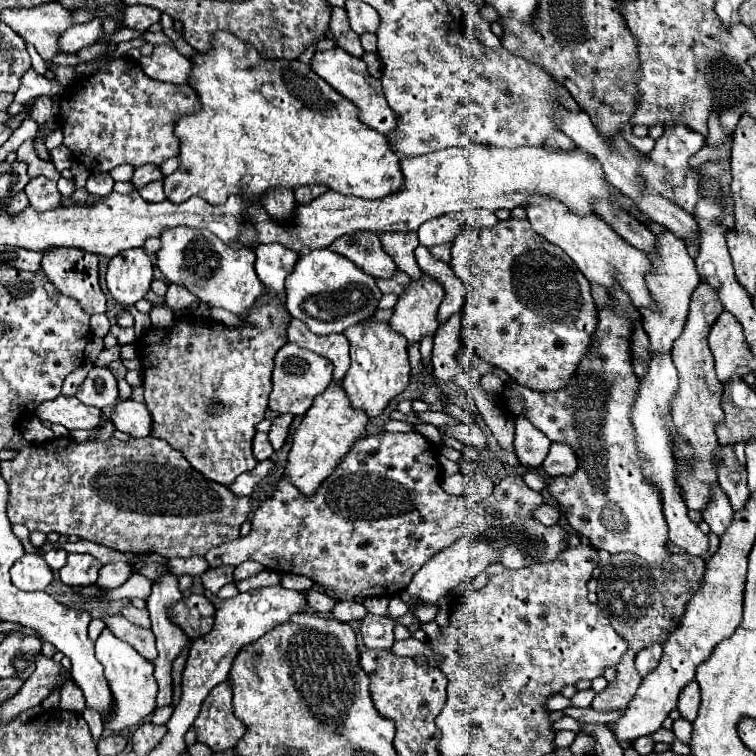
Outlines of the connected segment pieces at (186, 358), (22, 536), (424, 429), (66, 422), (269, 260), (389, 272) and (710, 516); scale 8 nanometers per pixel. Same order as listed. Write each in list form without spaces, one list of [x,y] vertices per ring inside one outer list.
[[[266,295],[250,309],[244,327],[224,327],[214,321],[194,327],[192,317],[186,315],[168,329],[148,329],[136,347],[142,357],[144,403],[152,415],[150,435],[168,441],[198,473],[222,485],[230,485],[238,475],[254,469],[258,461],[252,455],[250,441],[268,409],[274,357],[286,343],[284,331],[288,321],[290,313],[282,307],[278,297]]]
[[[12,525],[13,533],[21,540],[26,553],[38,553],[38,548],[30,543],[30,531],[24,525]]]
[[[421,423],[415,425],[415,431],[424,435],[432,444],[441,444],[442,438],[437,427],[428,423]]]
[[[58,395],[52,401],[44,401],[36,409],[36,415],[42,421],[58,423],[58,425],[66,427],[68,431],[74,431],[74,429],[92,431],[92,429],[96,429],[100,425],[102,411],[94,409],[94,407],[88,407],[88,405],[82,405],[76,397]]]
[[[258,245],[256,253],[256,273],[260,281],[276,293],[284,293],[284,281],[294,271],[298,253],[286,249],[284,245]]]
[[[354,233],[354,237],[340,237],[330,245],[330,249],[348,257],[362,271],[378,279],[394,277],[396,271],[400,271],[396,261],[384,251],[378,233]]]
[[[716,493],[710,501],[710,505],[702,511],[704,521],[710,525],[710,529],[722,537],[722,533],[730,527],[730,521],[734,517],[734,511],[730,507],[730,501],[726,497],[726,493]]]

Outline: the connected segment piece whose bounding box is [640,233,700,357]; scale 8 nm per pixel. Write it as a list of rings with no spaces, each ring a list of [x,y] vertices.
[[[664,233],[664,235],[658,235],[656,239],[658,239],[658,253],[654,257],[650,255],[650,261],[652,261],[654,269],[646,277],[646,281],[648,281],[648,287],[652,291],[652,297],[658,305],[658,311],[650,311],[650,309],[640,311],[644,331],[650,337],[650,357],[654,353],[656,355],[658,353],[668,353],[672,349],[674,339],[682,333],[682,327],[686,323],[690,297],[700,283],[694,259],[686,251],[686,243],[680,241],[674,233]]]

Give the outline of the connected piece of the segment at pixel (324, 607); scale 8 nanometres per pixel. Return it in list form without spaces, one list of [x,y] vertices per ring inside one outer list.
[[[314,589],[306,591],[306,599],[308,599],[308,607],[312,611],[316,611],[316,613],[330,613],[334,609],[334,605],[336,605],[336,601],[330,595],[318,593]]]

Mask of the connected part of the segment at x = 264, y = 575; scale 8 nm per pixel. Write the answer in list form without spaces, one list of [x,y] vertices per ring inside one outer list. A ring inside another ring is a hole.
[[[264,569],[262,573],[246,579],[246,581],[238,581],[238,589],[240,591],[248,591],[248,589],[254,589],[254,587],[266,587],[266,585],[278,585],[280,583],[280,573],[274,573],[274,571],[268,571]]]

